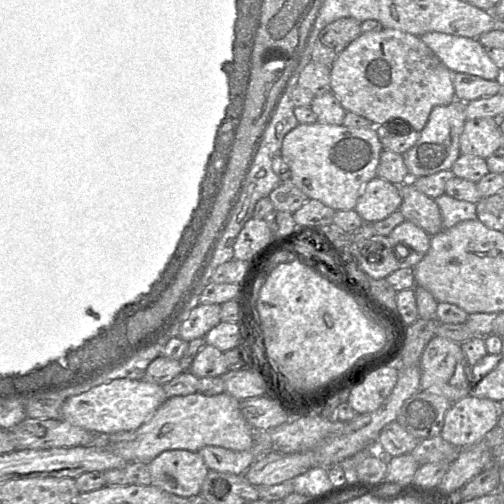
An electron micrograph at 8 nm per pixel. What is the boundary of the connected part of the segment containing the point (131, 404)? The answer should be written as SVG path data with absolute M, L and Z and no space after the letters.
M116 379L68 398L62 407L62 419L92 433L133 431L143 425L166 400L162 385L143 379Z

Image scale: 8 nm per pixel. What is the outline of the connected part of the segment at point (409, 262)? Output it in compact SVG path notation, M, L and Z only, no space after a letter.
M405 220L394 228L388 238L392 246L404 244L409 249L406 259L400 260L400 267L414 268L429 250L431 236L414 223Z

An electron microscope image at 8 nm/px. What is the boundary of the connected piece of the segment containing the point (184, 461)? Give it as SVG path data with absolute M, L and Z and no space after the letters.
M168 450L147 463L152 485L177 496L199 495L209 471L198 452Z

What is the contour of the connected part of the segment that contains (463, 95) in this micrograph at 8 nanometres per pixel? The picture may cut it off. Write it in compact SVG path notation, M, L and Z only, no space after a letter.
M453 73L455 97L461 102L470 102L482 97L496 95L502 86L502 79L487 80L466 73Z

